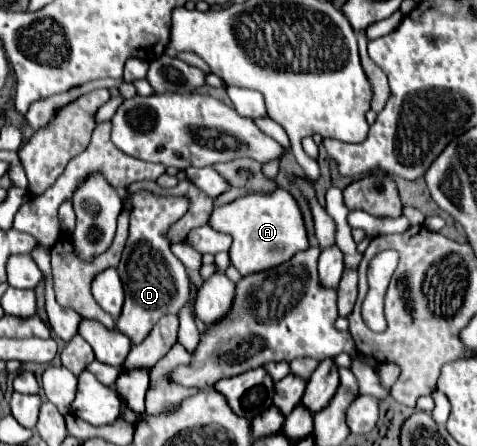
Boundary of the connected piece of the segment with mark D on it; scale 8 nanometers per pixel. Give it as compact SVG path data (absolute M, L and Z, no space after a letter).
M148 190L120 192L122 202L130 206L130 230L128 242L118 264L118 274L124 284L126 302L116 324L120 332L132 338L132 344L140 344L142 338L154 328L154 324L168 312L178 312L190 298L190 280L184 264L172 254L166 238L170 226L178 222L190 208L186 196L158 196Z

